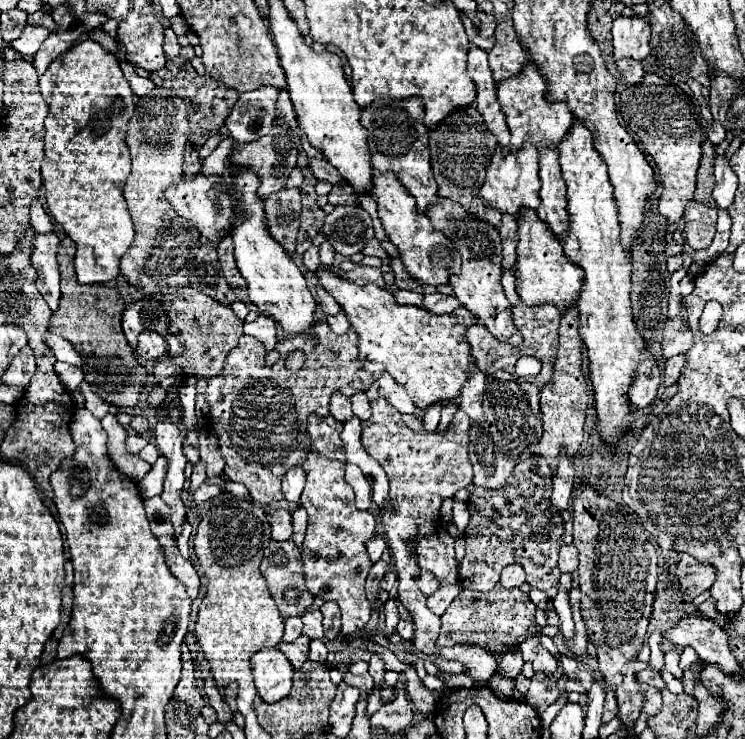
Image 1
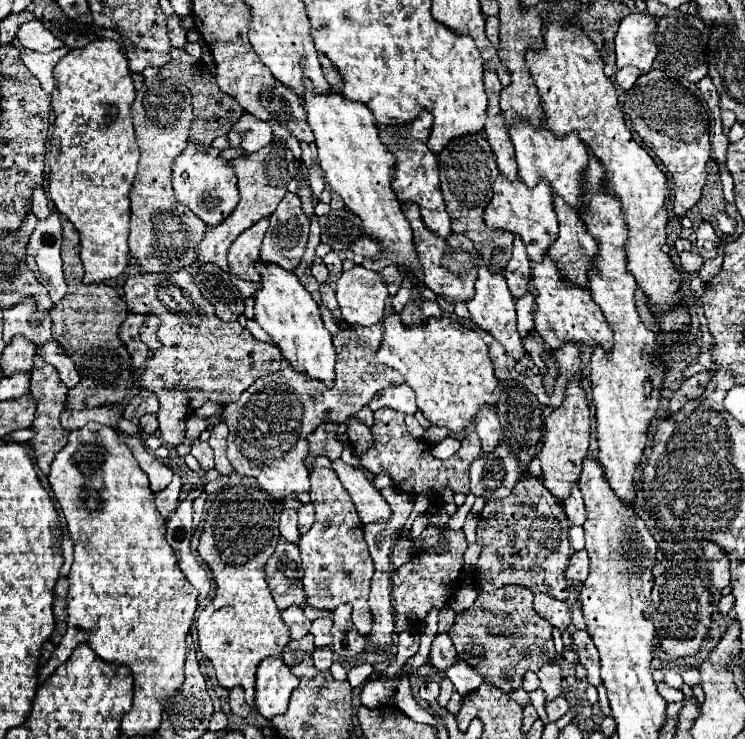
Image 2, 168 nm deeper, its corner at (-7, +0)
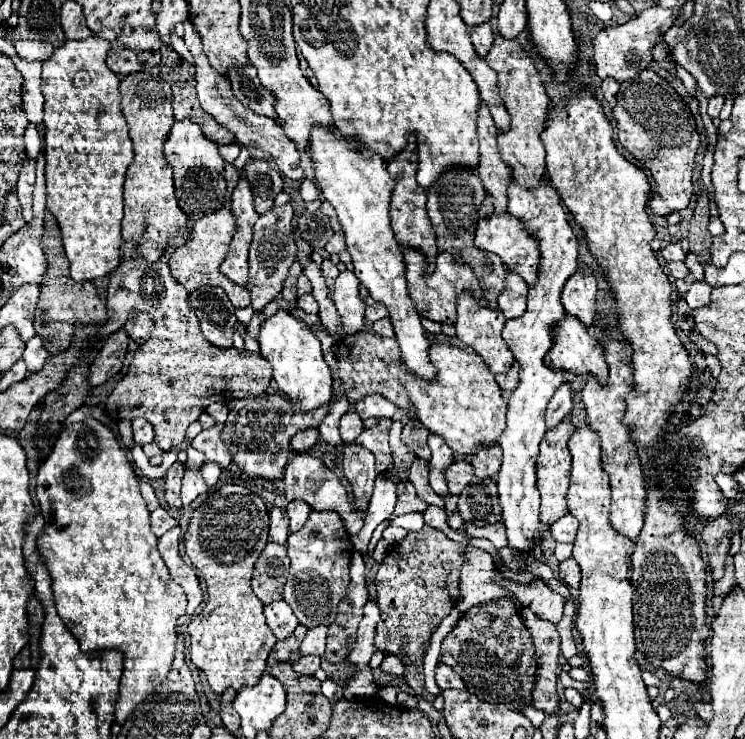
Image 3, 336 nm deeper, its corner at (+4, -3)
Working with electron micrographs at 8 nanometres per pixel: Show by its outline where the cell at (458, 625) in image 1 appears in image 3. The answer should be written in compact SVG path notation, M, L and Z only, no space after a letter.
M504 596L500 600L494 600L492 604L470 608L470 612L466 612L458 620L458 624L452 628L452 632L444 638L440 660L448 664L450 668L454 668L454 672L464 680L466 690L476 694L480 700L502 702L502 704L510 704L510 702L530 704L530 690L532 690L536 668L538 668L536 650L534 650L532 634L524 626L524 620L520 612L516 610L516 600L512 600L512 596Z

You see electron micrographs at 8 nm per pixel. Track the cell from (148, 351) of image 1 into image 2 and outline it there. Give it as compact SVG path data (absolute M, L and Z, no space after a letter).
M155 315L145 317L143 325L141 325L141 341L151 349L159 349L159 339L157 339L157 327L159 327L159 319Z

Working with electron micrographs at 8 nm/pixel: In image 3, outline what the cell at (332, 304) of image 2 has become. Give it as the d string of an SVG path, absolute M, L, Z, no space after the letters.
M304 294L298 298L298 308L302 308L304 312L312 312L312 314L318 314L318 302L314 300L312 294Z

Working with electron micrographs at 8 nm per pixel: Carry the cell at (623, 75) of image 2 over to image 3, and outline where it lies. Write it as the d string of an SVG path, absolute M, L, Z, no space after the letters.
M604 78L604 82L602 82L602 92L604 92L604 98L606 98L610 104L614 102L618 88L620 88L618 82L614 82L612 78Z

